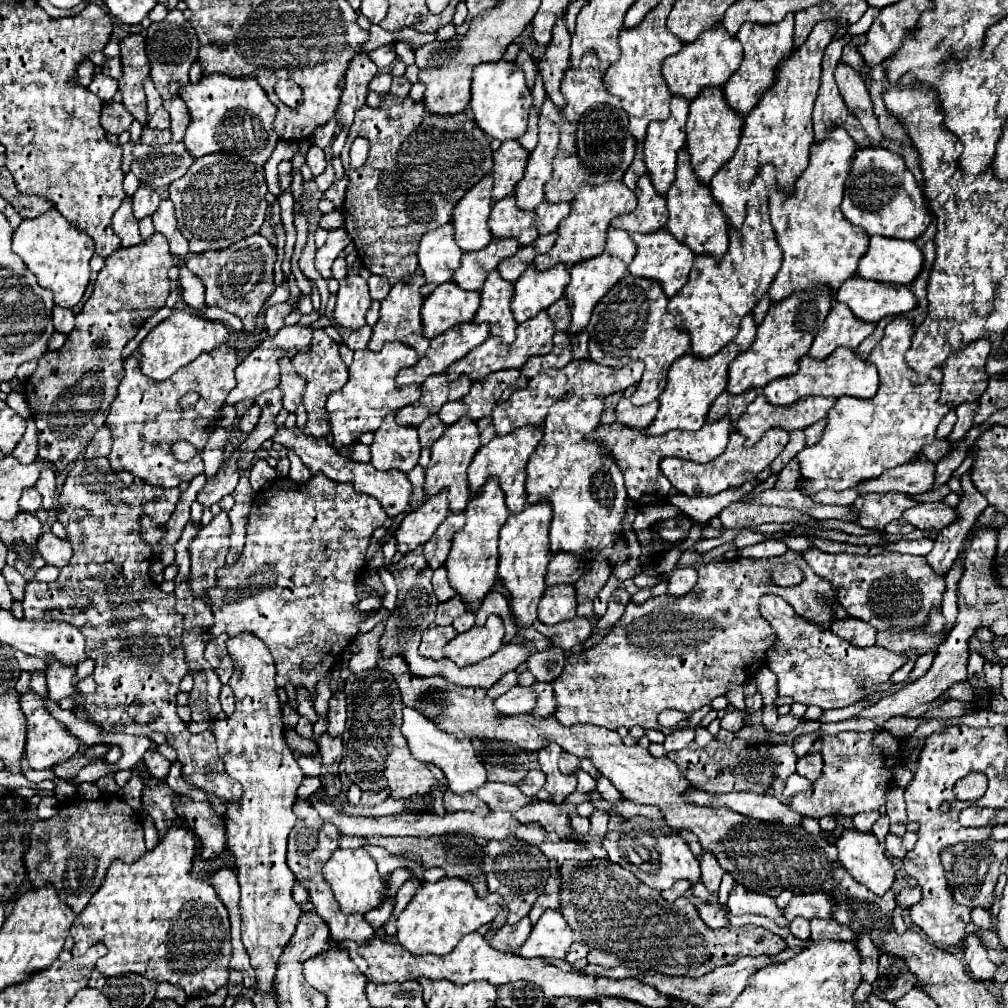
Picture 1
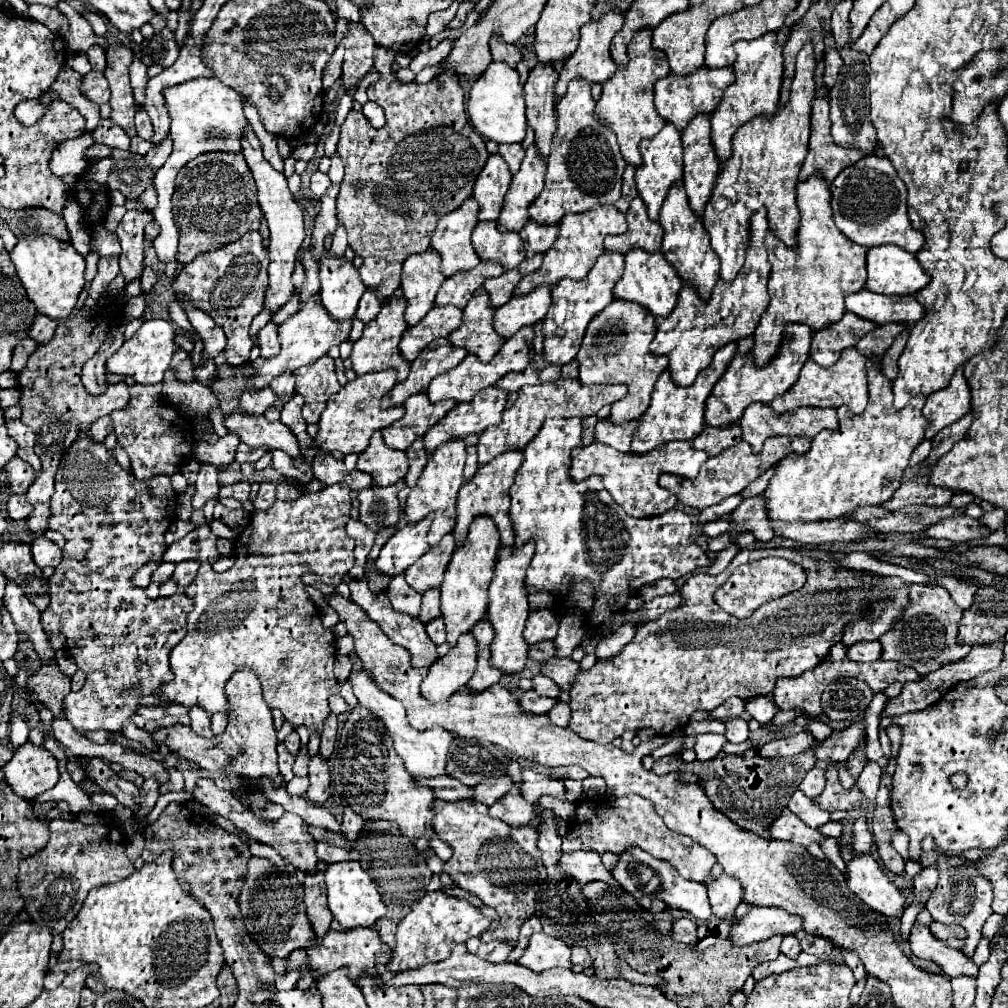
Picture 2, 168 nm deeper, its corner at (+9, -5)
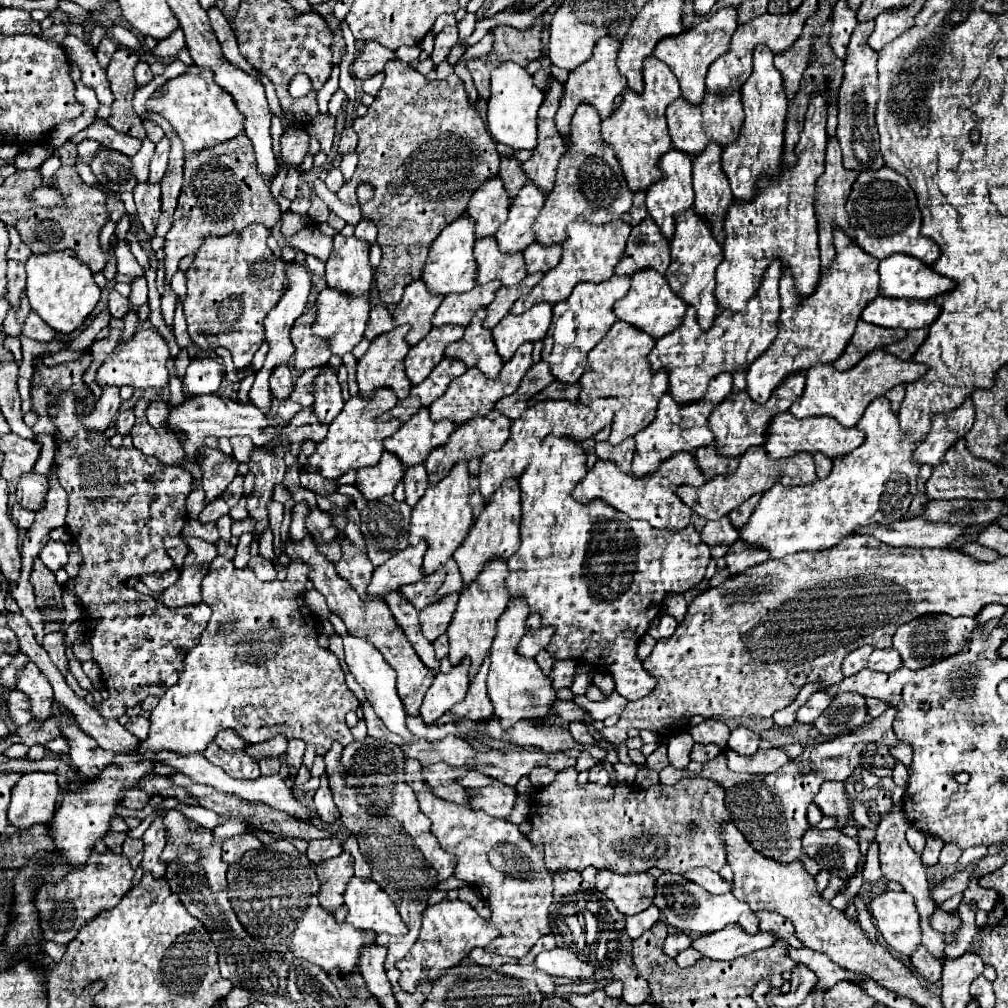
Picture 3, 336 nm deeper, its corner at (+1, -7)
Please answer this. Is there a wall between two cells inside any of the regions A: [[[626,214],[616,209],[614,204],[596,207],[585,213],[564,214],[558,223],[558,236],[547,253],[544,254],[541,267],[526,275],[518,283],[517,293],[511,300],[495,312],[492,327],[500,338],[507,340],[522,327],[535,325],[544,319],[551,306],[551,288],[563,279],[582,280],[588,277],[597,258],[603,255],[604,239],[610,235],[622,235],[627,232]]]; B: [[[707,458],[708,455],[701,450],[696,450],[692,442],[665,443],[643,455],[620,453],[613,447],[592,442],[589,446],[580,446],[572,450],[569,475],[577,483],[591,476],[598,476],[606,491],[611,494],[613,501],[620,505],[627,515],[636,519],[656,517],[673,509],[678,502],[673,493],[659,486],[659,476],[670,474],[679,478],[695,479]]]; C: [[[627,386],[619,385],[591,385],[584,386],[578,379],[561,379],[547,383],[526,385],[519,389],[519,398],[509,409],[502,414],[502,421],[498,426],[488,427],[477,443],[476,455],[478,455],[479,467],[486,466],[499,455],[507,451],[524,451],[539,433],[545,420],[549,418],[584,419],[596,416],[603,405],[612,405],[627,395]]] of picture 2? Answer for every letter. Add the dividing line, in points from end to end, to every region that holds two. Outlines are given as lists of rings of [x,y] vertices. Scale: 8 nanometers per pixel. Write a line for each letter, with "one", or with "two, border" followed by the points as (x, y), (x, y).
A: two, border (550, 288), (547, 285), (539, 285), (525, 295), (518, 294)
B: one
C: one

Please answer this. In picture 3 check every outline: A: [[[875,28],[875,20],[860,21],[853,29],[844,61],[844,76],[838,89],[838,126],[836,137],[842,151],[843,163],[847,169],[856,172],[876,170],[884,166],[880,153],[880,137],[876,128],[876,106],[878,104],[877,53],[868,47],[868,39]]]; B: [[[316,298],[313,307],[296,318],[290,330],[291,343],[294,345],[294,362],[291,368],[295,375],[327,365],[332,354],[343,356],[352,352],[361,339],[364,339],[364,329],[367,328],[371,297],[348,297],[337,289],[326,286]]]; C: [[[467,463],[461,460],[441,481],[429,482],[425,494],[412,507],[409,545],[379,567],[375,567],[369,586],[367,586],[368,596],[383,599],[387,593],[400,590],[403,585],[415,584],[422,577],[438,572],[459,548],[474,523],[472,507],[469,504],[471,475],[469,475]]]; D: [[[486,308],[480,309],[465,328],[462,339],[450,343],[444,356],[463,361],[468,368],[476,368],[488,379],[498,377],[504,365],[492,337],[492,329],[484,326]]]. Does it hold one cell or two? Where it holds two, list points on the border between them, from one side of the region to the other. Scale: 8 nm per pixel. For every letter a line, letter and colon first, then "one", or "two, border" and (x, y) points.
A: one
B: two, border (313, 307), (315, 316), (309, 329), (326, 344), (331, 354)
C: two, border (409, 544), (417, 544), (422, 539), (426, 543), (427, 549), (421, 561), (424, 575)
D: one

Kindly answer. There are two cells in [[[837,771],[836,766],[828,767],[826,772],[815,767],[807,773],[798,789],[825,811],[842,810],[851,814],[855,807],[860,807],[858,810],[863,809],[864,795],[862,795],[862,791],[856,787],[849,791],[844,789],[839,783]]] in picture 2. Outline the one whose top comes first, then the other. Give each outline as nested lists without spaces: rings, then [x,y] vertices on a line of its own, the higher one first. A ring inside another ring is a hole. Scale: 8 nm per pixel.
[[[830,766],[825,772],[826,785],[819,798],[812,799],[815,805],[825,811],[834,812],[837,810],[848,811],[853,813],[855,807],[864,807],[864,795],[858,788],[844,789],[839,783],[838,769],[836,766]]]
[[[819,767],[811,769],[800,783],[799,788],[809,799],[819,798],[826,785],[825,772]]]

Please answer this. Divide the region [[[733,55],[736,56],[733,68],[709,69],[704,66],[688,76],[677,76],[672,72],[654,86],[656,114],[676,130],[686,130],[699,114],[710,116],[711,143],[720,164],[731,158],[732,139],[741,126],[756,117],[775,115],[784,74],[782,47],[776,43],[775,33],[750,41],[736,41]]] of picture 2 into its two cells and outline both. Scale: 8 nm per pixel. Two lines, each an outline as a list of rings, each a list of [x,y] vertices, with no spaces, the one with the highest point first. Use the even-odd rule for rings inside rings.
[[[767,33],[758,39],[736,41],[733,46],[736,56],[733,71],[735,81],[727,87],[722,103],[710,115],[711,143],[720,164],[731,158],[732,139],[738,129],[756,117],[771,118],[777,112],[780,102],[780,89],[784,74],[782,47],[776,43],[776,34]]]
[[[704,66],[688,76],[677,76],[672,72],[654,86],[656,114],[660,115],[667,125],[672,125],[676,127],[676,130],[682,132],[699,114],[707,116],[714,114],[714,111],[718,110],[722,103],[725,90],[734,81],[735,74],[730,67],[709,69]]]

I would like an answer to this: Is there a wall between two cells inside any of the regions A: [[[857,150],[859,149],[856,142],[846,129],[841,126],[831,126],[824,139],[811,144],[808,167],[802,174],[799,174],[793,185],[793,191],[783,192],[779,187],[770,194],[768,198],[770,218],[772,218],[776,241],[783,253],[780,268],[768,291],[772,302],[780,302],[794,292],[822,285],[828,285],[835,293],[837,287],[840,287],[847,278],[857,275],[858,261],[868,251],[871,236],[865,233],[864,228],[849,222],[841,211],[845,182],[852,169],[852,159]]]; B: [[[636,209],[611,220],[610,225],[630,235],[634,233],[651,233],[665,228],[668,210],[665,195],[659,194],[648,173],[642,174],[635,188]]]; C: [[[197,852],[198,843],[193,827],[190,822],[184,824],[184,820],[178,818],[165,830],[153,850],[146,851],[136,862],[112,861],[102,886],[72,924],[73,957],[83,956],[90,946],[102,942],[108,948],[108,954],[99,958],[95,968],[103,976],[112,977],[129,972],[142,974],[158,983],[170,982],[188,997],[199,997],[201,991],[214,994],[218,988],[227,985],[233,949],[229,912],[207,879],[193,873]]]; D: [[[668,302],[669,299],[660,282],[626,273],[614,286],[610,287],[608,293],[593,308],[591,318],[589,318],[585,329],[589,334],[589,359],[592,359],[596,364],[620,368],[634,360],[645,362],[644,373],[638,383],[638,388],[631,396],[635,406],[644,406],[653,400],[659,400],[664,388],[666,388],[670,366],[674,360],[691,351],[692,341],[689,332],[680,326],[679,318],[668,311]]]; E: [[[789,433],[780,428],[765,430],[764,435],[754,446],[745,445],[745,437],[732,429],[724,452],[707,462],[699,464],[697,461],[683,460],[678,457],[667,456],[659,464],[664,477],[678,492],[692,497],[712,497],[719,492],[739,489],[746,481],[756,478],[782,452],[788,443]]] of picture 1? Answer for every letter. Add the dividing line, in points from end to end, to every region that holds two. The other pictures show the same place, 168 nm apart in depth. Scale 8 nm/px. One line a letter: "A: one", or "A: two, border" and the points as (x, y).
A: one
B: one
C: one
D: one
E: one

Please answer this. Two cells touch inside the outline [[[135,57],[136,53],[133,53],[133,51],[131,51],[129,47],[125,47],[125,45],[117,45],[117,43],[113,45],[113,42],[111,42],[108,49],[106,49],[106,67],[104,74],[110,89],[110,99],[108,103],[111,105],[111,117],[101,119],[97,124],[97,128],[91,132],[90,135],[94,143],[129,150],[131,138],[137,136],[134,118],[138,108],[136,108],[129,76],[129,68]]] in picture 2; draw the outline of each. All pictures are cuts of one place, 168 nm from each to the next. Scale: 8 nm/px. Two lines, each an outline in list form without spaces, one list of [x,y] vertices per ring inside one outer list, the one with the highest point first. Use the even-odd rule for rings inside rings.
[[[109,44],[106,49],[105,78],[110,89],[108,101],[111,108],[111,121],[121,127],[129,138],[137,136],[134,123],[135,114],[138,110],[130,85],[129,68],[136,57],[129,47],[125,45]]]
[[[111,118],[101,119],[90,135],[94,143],[122,150],[130,149],[131,138],[121,127],[114,125]]]

